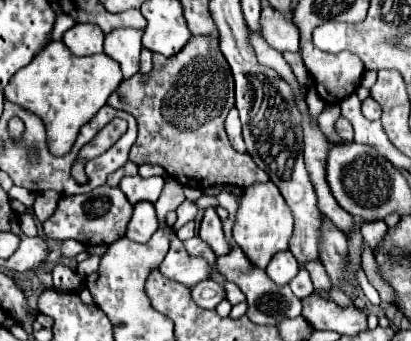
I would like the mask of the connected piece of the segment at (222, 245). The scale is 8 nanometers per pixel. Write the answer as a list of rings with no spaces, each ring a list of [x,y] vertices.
[[[208,207],[206,213],[204,213],[204,219],[200,223],[200,231],[198,231],[200,239],[204,243],[210,245],[212,251],[216,251],[216,255],[226,255],[230,251],[230,245],[226,243],[224,239],[224,233],[222,233],[222,223],[220,223],[220,217],[216,213],[214,207]]]

